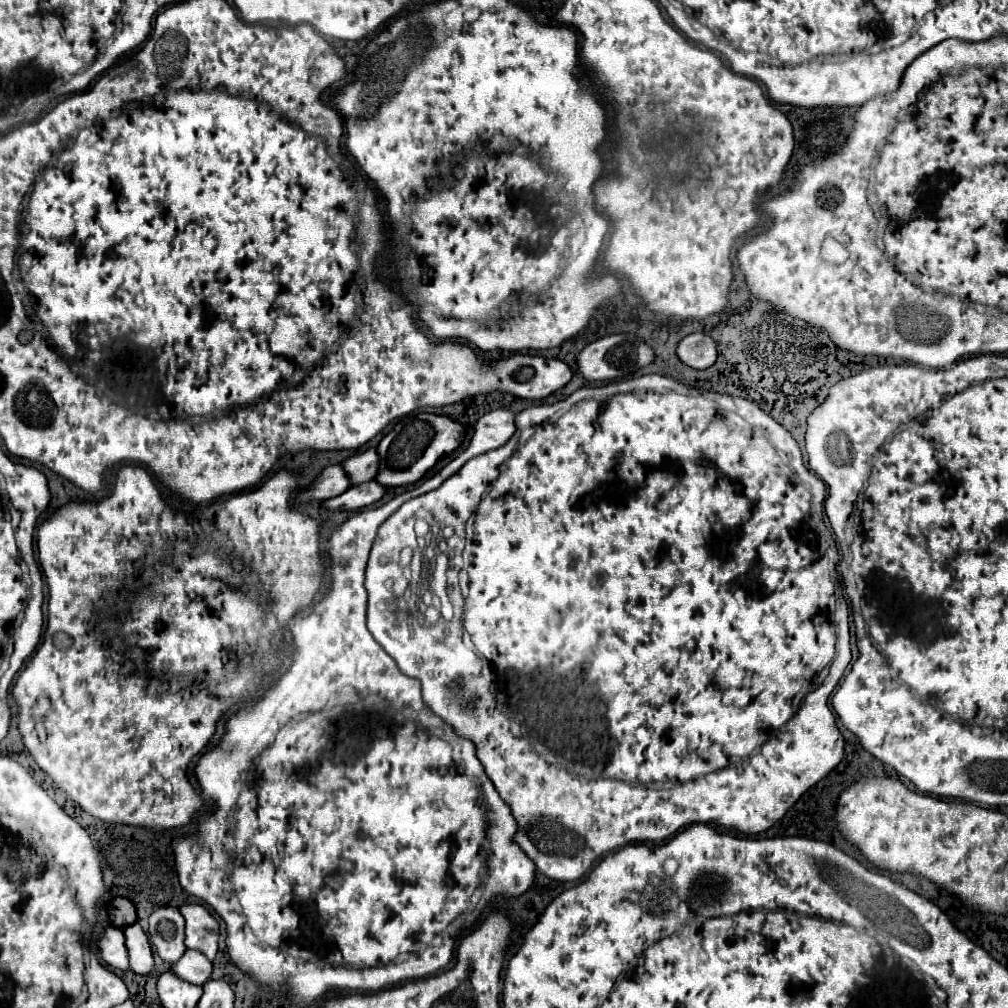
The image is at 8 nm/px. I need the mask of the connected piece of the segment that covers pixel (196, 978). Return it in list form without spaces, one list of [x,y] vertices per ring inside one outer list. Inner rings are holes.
[[[186,951],[180,961],[176,961],[170,971],[182,979],[182,981],[188,981],[192,985],[202,985],[210,979],[210,973],[212,973],[212,963],[198,951]]]

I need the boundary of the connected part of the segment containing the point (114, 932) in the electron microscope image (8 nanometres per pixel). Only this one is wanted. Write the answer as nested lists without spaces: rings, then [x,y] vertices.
[[[106,927],[102,935],[96,939],[96,947],[104,959],[106,965],[114,969],[128,969],[128,957],[124,947],[124,933],[118,927]]]

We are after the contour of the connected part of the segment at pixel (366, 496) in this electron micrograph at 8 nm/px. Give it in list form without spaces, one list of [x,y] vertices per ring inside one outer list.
[[[376,481],[354,485],[348,491],[344,491],[342,495],[324,501],[324,509],[328,509],[328,511],[356,511],[356,509],[362,509],[362,507],[368,507],[368,505],[380,501],[384,493],[386,493],[386,489],[382,485],[378,485]]]

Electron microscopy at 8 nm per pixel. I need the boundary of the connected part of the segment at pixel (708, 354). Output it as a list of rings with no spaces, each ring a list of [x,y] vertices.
[[[692,333],[678,343],[676,355],[684,365],[692,369],[708,369],[710,365],[714,365],[718,353],[714,341],[708,335]]]

